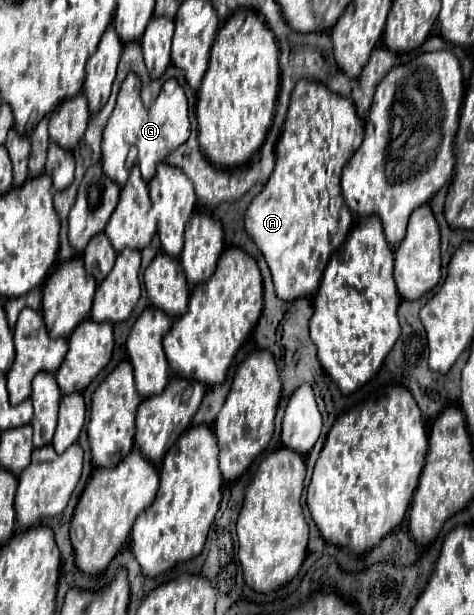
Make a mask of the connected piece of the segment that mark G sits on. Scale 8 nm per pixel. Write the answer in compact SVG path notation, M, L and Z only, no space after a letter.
M128 73L128 77L124 79L120 87L114 113L108 119L108 125L102 135L102 171L118 185L124 185L128 179L126 155L132 145L138 149L138 163L140 163L142 179L148 181L154 175L156 165L162 163L176 147L186 143L190 135L186 95L176 79L168 79L150 105L142 101L140 91L142 91L140 77L136 73Z

